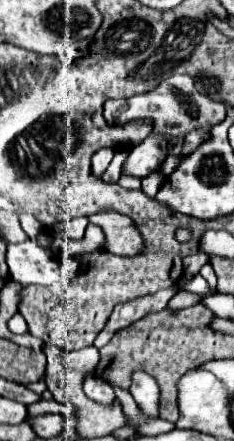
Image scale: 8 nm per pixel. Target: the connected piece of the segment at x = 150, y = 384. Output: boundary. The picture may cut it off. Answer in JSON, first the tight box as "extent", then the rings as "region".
{"extent":[129,371,159,419],"region":[[[135,371],[131,375],[129,391],[143,415],[147,415],[149,419],[159,417],[159,385],[151,375],[147,375],[145,371]]]}

